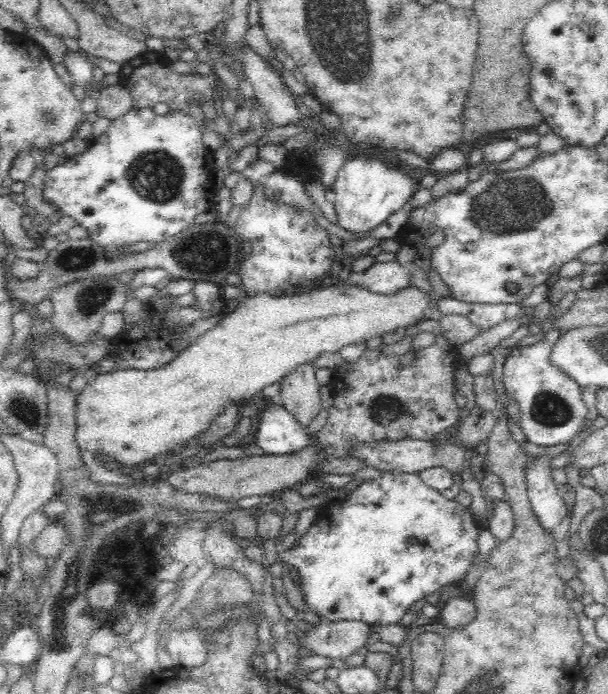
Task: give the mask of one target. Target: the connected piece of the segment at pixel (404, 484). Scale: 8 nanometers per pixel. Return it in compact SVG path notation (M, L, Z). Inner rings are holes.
M382 471L379 478L363 481L355 490L350 491L344 499L327 501L318 512L317 519L312 523L306 533L295 540L288 550L279 549L281 562L298 571L301 580L300 590L307 604L308 610L315 612L320 618L330 621L359 620L368 624L394 624L404 616L410 605L428 594L439 594L440 587L447 584L464 585L466 574L474 562L478 550L478 528L474 525L474 516L468 507L463 507L456 499L446 499L439 490L430 488L418 474Z

